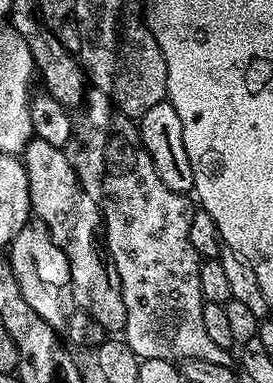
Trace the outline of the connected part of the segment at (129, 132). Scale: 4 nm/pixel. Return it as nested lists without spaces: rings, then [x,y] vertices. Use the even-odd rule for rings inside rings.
[[[87,91],[81,112],[82,124],[80,120],[75,127],[68,145],[68,155],[76,170],[76,178],[84,186],[88,198],[96,202],[102,215],[106,248],[120,274],[120,290],[124,294],[126,344],[132,346],[139,360],[164,358],[181,362],[188,358],[204,358],[204,362],[230,364],[231,353],[216,346],[216,342],[208,338],[208,329],[204,326],[204,297],[201,288],[204,261],[188,238],[188,230],[196,211],[195,201],[187,193],[173,192],[164,186],[160,174],[156,174],[156,166],[152,166],[148,150],[141,146],[135,121],[122,115],[102,92]]]

